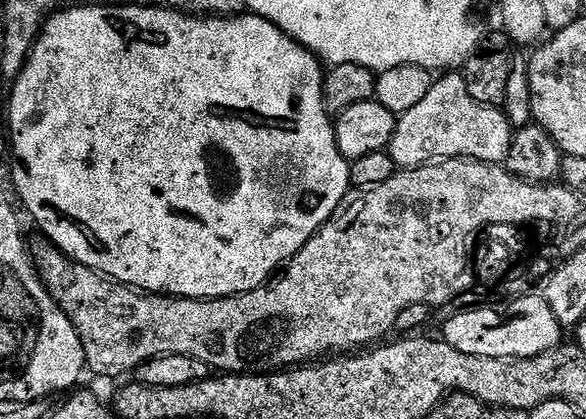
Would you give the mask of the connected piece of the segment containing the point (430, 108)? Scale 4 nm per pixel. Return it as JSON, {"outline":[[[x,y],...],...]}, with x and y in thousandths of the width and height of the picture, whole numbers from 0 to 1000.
{"outline":[[[765,172],[739,193],[734,220],[708,258],[677,279],[660,360],[683,401],[727,396],[761,377],[807,377],[853,391],[875,360],[875,317],[858,260],[816,248],[802,229],[802,210],[795,210],[790,174]]]}

